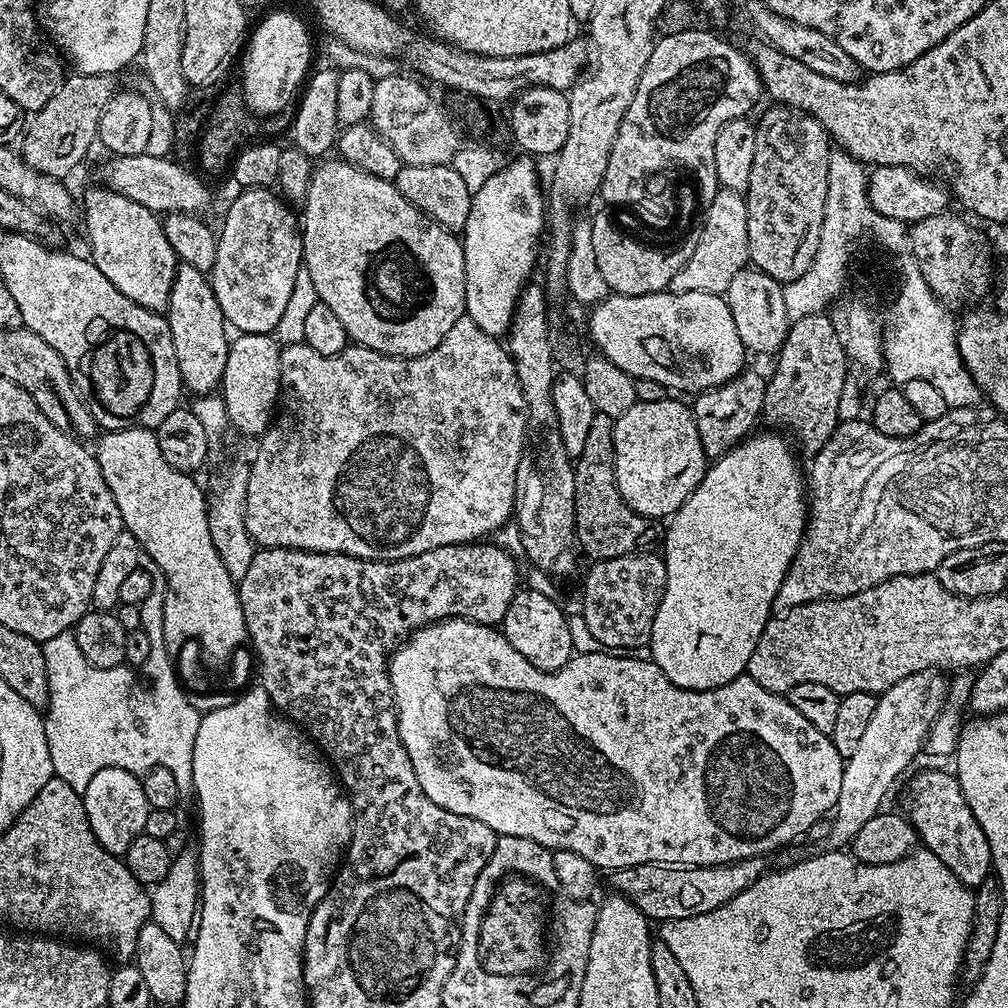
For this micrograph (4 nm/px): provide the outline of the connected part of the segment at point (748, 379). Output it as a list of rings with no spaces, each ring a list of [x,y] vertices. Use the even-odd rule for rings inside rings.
[[[745,370],[733,380],[719,384],[717,388],[708,388],[691,401],[692,417],[698,426],[698,438],[702,438],[702,450],[705,457],[719,458],[741,443],[761,419],[764,411],[764,386],[766,380],[756,372]]]

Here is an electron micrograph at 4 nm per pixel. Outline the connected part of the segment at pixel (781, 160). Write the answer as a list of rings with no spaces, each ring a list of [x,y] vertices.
[[[772,106],[756,124],[754,166],[746,199],[749,261],[781,285],[809,270],[822,229],[827,196],[830,137],[811,116]]]

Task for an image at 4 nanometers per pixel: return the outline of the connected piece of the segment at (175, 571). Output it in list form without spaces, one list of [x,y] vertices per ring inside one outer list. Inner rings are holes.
[[[123,428],[115,434],[104,434],[94,447],[94,455],[102,470],[102,478],[106,478],[106,486],[110,486],[110,494],[114,494],[114,502],[118,502],[125,529],[138,541],[143,555],[147,559],[149,556],[168,579],[164,598],[164,640],[169,636],[180,636],[180,632],[200,632],[198,641],[212,640],[212,644],[220,648],[220,644],[224,644],[220,636],[224,636],[228,628],[212,620],[212,608],[220,608],[216,600],[224,600],[224,604],[228,604],[228,612],[232,612],[240,598],[235,581],[212,545],[205,489],[200,489],[189,473],[179,472],[166,462],[166,458],[162,458],[158,438],[151,428]]]

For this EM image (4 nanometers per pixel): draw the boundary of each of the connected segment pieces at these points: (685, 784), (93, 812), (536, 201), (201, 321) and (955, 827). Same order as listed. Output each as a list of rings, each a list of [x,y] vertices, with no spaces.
[[[454,619],[438,624],[429,624],[427,628],[419,629],[391,657],[390,679],[394,693],[394,707],[398,713],[398,719],[395,721],[394,727],[398,733],[401,745],[408,751],[412,769],[422,786],[422,790],[426,794],[426,798],[430,798],[430,802],[434,802],[454,814],[465,816],[466,818],[474,818],[478,822],[486,822],[486,826],[490,826],[490,830],[496,833],[497,836],[530,838],[549,850],[560,849],[562,851],[572,851],[574,854],[580,855],[591,862],[596,870],[602,870],[602,868],[619,870],[622,868],[633,868],[639,864],[675,864],[677,866],[691,866],[693,868],[732,866],[741,860],[748,860],[751,856],[763,857],[765,855],[764,852],[774,851],[773,853],[775,853],[781,846],[788,845],[786,843],[790,840],[796,840],[800,835],[803,834],[804,836],[808,834],[813,824],[825,819],[835,809],[838,802],[838,794],[842,794],[842,774],[844,773],[845,757],[840,756],[838,750],[834,750],[834,742],[831,735],[822,730],[814,730],[814,726],[810,726],[810,722],[806,722],[806,718],[802,718],[802,714],[798,714],[798,710],[794,710],[794,706],[790,706],[790,702],[783,695],[758,686],[758,682],[754,682],[752,677],[747,674],[734,678],[726,686],[718,686],[705,692],[695,692],[689,688],[679,688],[677,684],[671,684],[666,678],[666,674],[662,674],[662,670],[656,665],[656,661],[651,658],[639,660],[636,657],[639,655],[636,654],[617,654],[612,650],[596,651],[600,652],[584,652],[581,656],[580,653],[573,655],[572,659],[564,663],[557,672],[543,672],[535,668],[530,662],[526,662],[526,658],[522,658],[522,654],[518,654],[518,650],[514,650],[514,646],[510,646],[510,642],[504,637],[503,631],[497,630],[491,624],[479,624],[473,620]]]
[[[106,767],[94,774],[82,795],[87,820],[96,840],[108,853],[121,857],[129,848],[130,842],[143,833],[150,810],[141,777],[137,773],[122,770],[121,767]]]
[[[512,160],[500,166],[490,175],[482,188],[472,194],[470,218],[462,229],[464,245],[464,265],[466,266],[466,306],[464,311],[486,334],[500,338],[513,327],[518,316],[520,295],[532,276],[532,267],[536,264],[536,247],[540,244],[540,235],[546,232],[546,192],[540,189],[540,176],[533,161]]]
[[[181,263],[172,283],[170,302],[166,309],[168,329],[174,342],[174,354],[178,358],[180,383],[198,395],[204,396],[221,387],[226,370],[226,354],[230,336],[224,333],[226,321],[219,309],[218,299],[209,277],[188,263]]]
[[[951,771],[920,772],[909,782],[908,788],[912,791],[912,801],[908,804],[906,816],[919,843],[935,854],[966,886],[977,889],[993,867],[992,851],[955,775]]]

